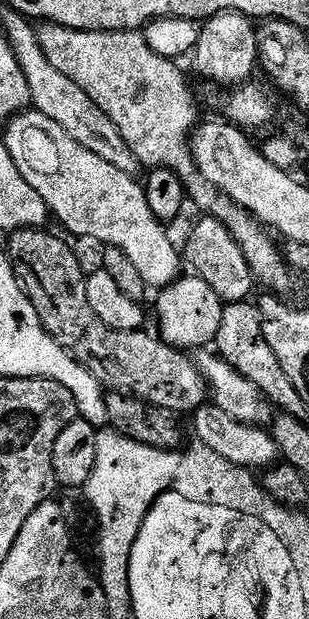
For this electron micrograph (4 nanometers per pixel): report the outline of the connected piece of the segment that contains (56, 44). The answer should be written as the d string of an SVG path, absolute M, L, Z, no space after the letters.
M45 23L36 33L38 42L42 46L42 54L50 60L50 66L66 74L86 94L98 105L104 113L118 126L118 134L130 146L134 158L145 169L168 168L184 183L184 190L189 201L192 200L201 209L205 216L213 216L215 220L220 220L234 234L234 242L242 246L242 254L246 254L246 262L252 271L253 281L265 284L265 289L276 294L284 294L288 288L288 275L290 269L285 253L276 249L276 244L271 240L271 235L263 236L262 225L256 217L251 216L244 208L239 208L225 192L220 192L207 178L198 170L198 166L192 157L190 147L190 133L197 127L196 120L196 100L192 97L192 92L188 89L188 80L184 77L184 72L179 68L175 59L159 56L150 50L146 42L143 31L134 32L83 32L73 28L63 28L57 24Z

